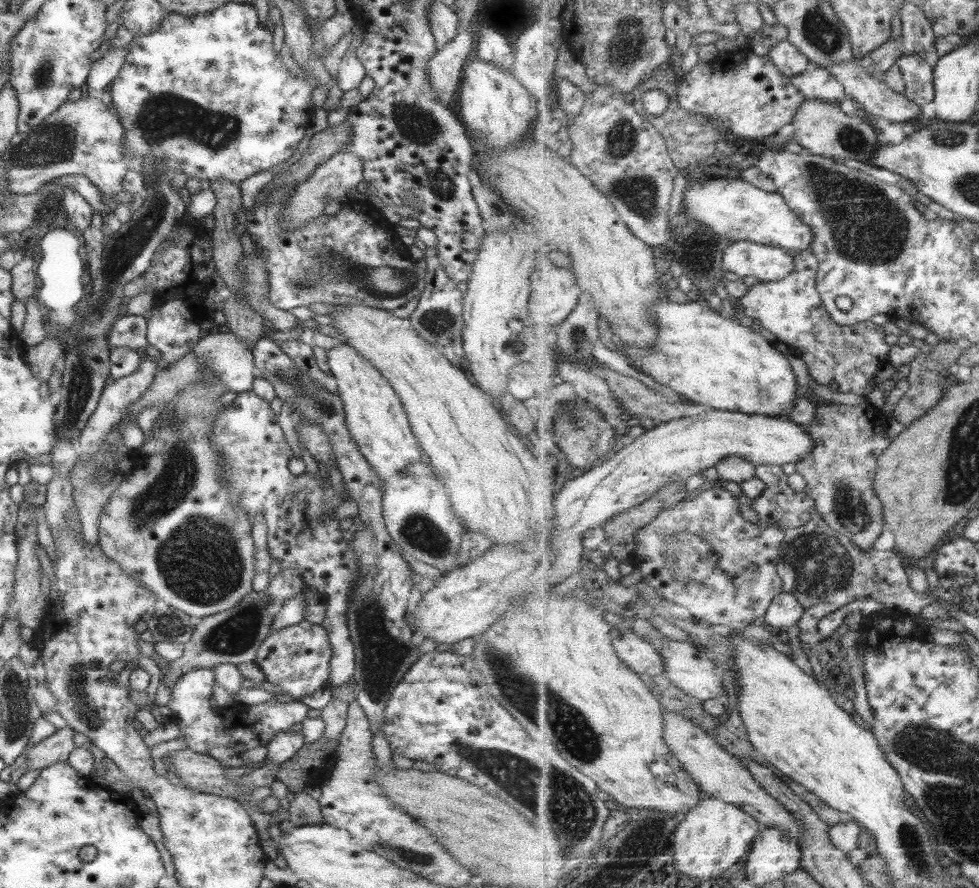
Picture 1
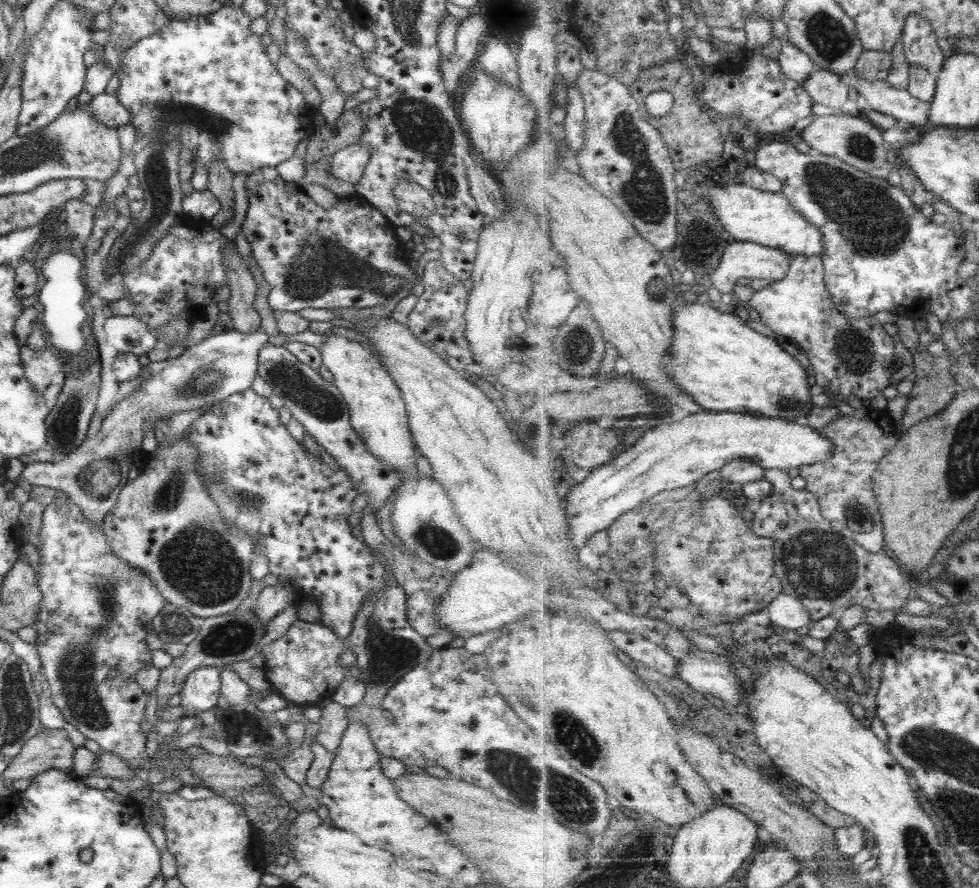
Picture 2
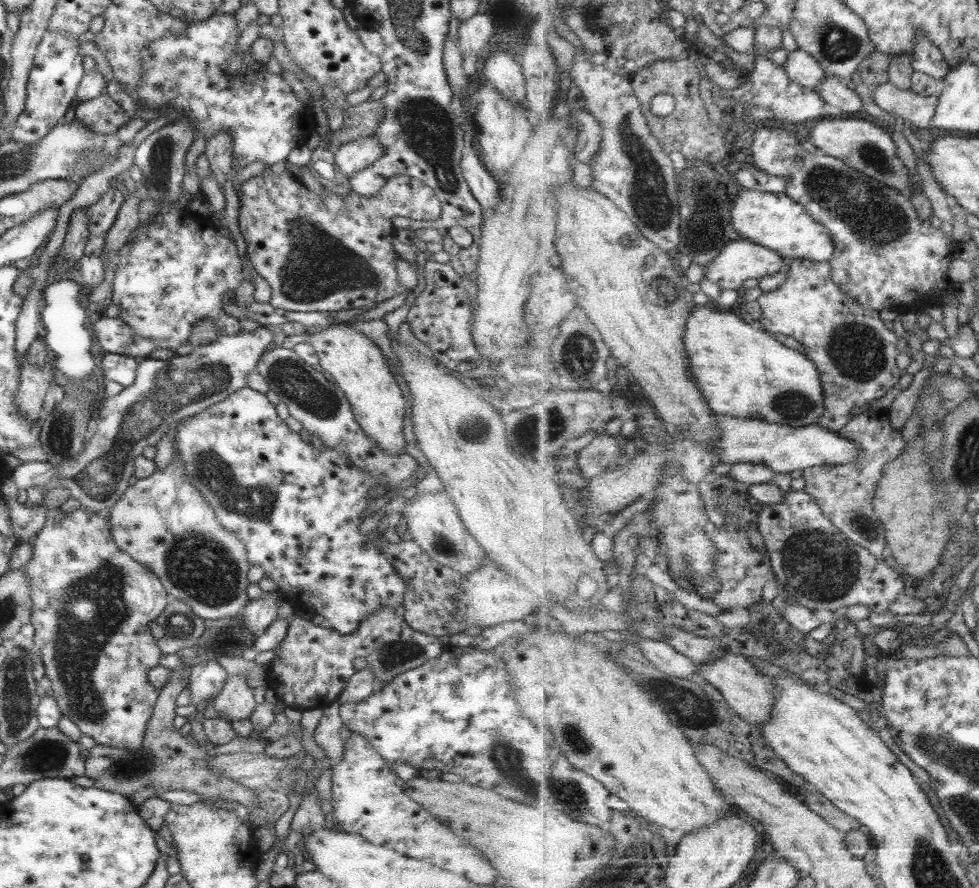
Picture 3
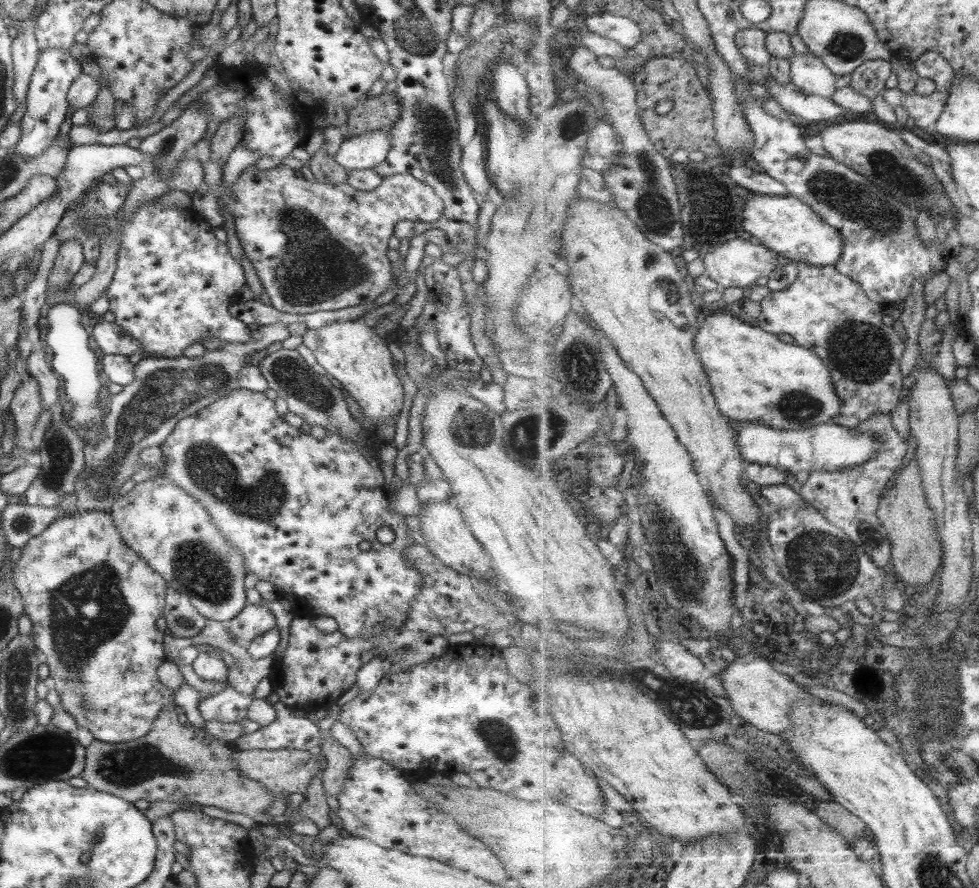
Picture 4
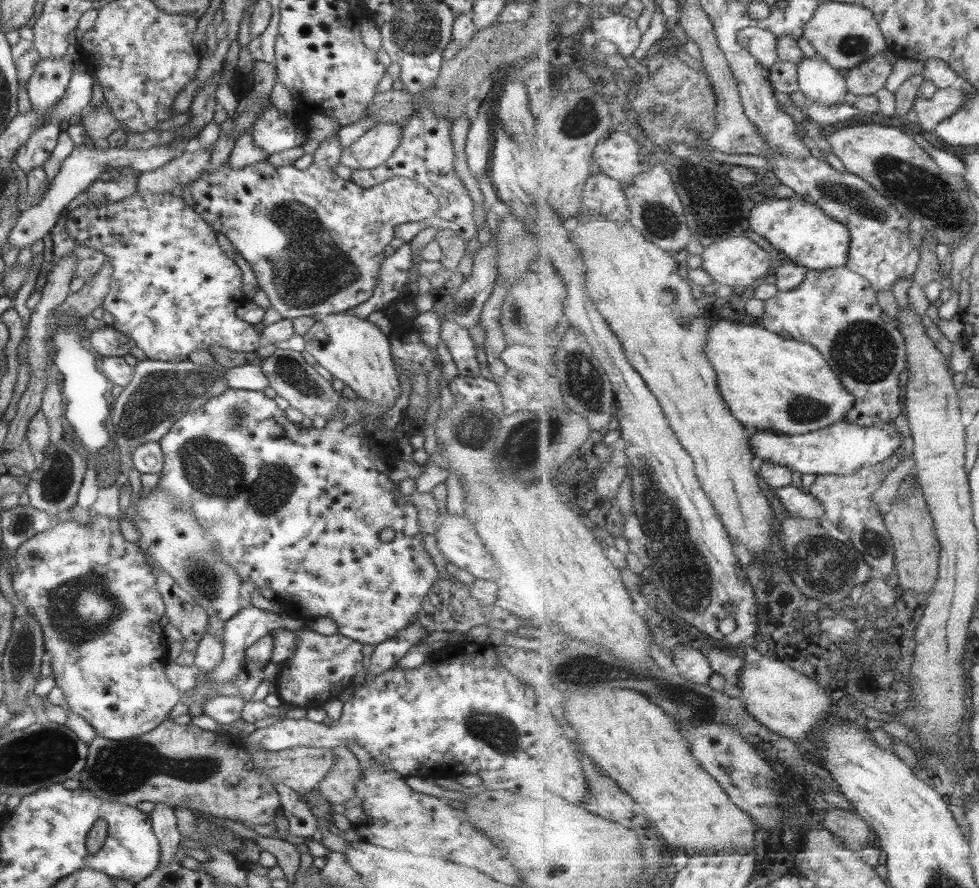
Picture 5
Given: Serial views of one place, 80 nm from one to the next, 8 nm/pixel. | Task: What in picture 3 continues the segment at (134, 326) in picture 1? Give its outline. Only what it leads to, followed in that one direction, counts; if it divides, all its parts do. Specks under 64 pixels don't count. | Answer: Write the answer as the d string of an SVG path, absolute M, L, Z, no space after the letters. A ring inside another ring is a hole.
M97 316L93 324L93 332L103 352L127 356L147 357L156 348L150 338L135 334L123 320Z

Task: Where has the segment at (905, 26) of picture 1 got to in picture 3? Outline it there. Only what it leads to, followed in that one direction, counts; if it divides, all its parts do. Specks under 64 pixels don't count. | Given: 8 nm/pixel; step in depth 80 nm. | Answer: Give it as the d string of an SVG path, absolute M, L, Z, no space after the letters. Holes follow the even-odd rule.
M919 35L914 40L914 53L912 54L912 65L917 72L929 73L941 84L952 66L947 62L941 49L925 35Z

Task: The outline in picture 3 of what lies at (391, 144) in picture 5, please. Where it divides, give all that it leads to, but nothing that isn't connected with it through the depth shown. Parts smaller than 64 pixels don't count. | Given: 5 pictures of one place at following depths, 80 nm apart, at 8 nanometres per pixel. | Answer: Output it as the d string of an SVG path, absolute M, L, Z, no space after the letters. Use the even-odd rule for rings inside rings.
M362 137L348 142L333 151L337 170L348 180L369 166L382 153L381 145L374 137Z

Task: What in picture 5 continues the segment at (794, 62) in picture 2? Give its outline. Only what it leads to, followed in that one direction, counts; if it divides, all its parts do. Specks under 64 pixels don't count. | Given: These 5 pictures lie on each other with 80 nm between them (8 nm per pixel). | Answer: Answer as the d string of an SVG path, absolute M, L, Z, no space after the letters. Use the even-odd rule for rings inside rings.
M805 57L797 64L796 74L799 88L807 96L827 106L845 102L849 92L845 73L822 57Z

